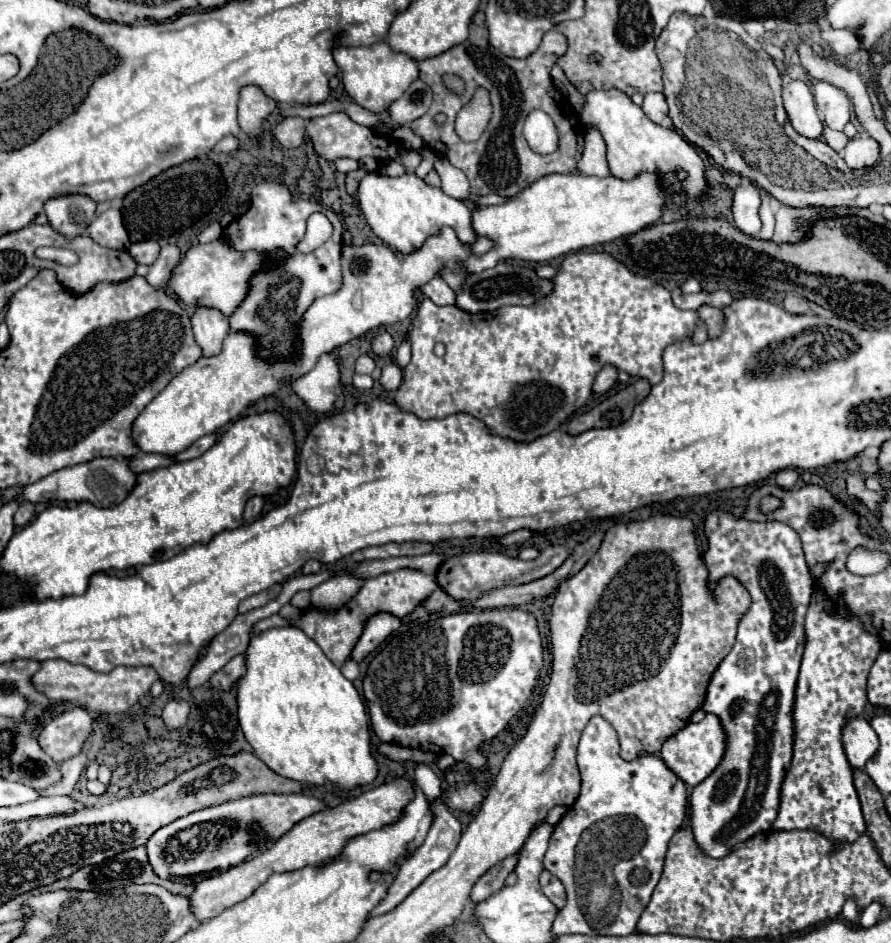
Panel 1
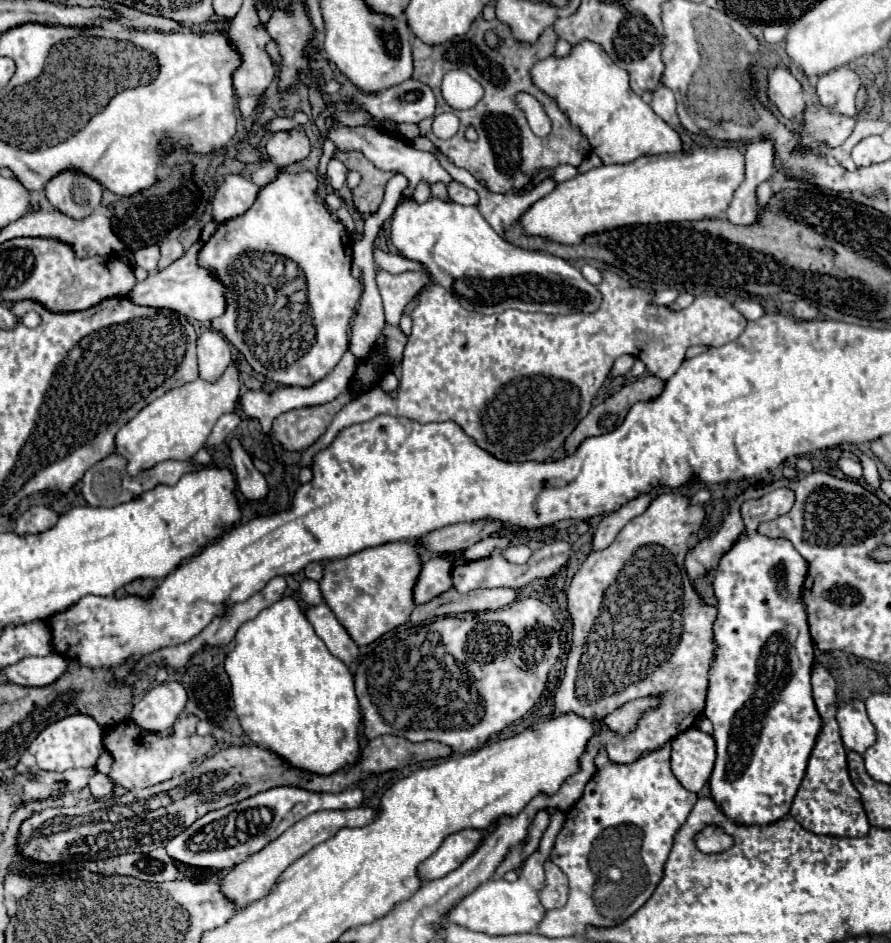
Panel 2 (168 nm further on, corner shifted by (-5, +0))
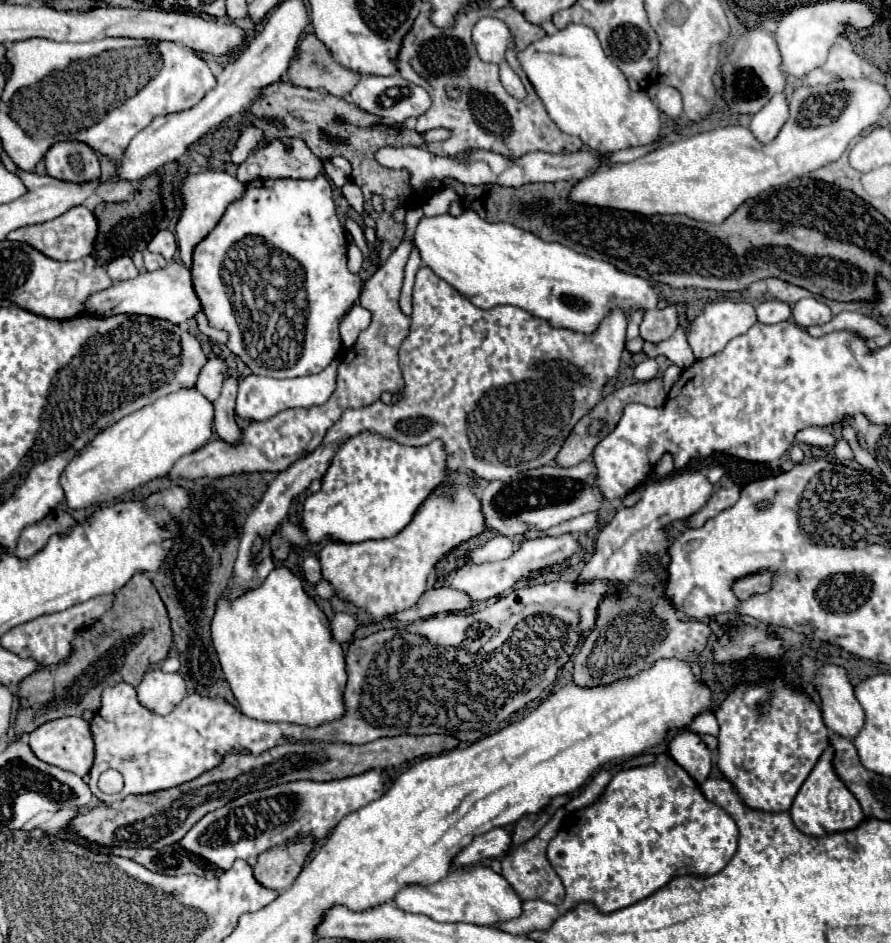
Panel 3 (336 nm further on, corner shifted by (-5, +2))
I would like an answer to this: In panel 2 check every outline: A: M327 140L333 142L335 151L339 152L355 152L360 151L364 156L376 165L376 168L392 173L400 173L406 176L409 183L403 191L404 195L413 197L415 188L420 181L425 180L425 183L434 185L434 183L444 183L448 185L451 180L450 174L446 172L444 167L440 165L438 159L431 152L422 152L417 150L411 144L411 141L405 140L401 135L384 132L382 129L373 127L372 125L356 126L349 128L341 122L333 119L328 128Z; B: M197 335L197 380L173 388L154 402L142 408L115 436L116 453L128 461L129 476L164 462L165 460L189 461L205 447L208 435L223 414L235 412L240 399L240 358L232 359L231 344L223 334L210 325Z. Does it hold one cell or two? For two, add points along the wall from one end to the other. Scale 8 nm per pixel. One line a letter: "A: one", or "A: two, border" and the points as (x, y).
A: one
B: two, border (232, 359), (217, 379), (209, 382), (199, 377)

